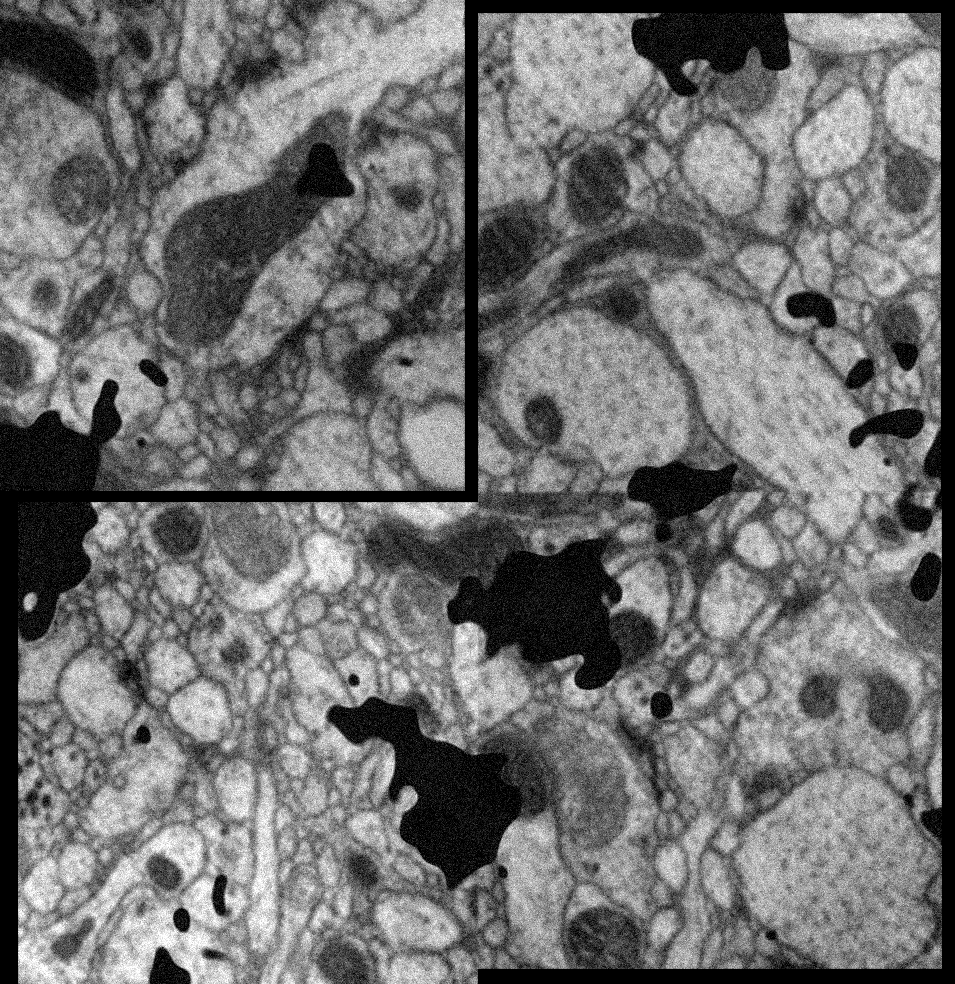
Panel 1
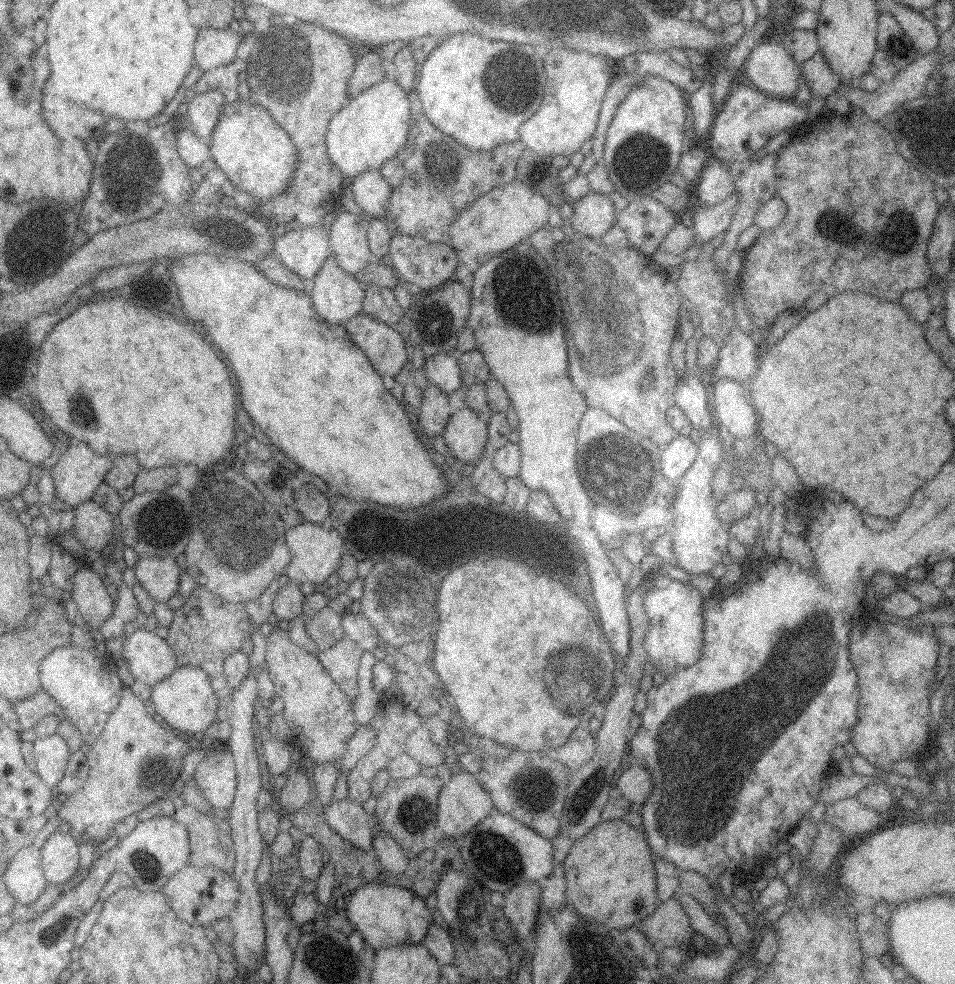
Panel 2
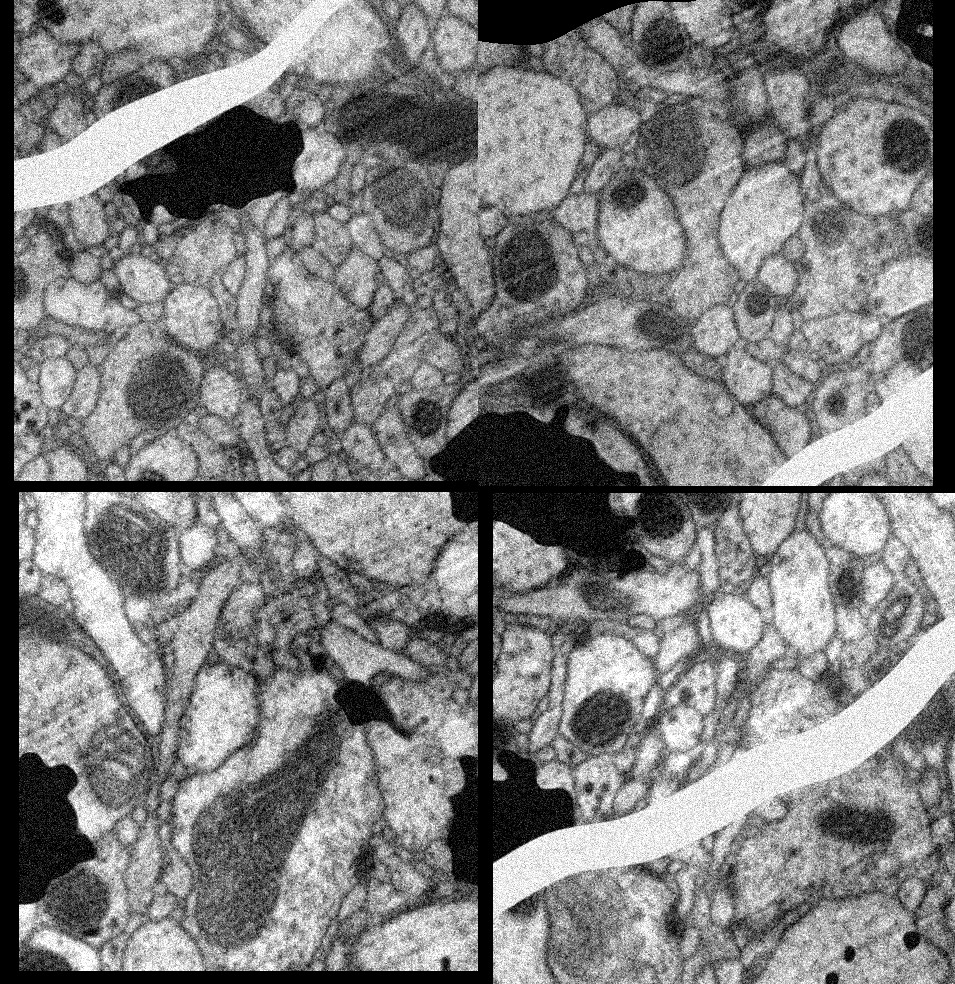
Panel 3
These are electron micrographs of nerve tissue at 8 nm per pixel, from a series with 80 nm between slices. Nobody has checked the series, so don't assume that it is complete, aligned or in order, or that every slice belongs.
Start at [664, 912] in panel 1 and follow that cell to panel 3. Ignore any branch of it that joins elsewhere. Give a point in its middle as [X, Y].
[197, 544]

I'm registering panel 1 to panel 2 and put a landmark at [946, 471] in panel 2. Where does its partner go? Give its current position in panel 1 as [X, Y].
[933, 947]

